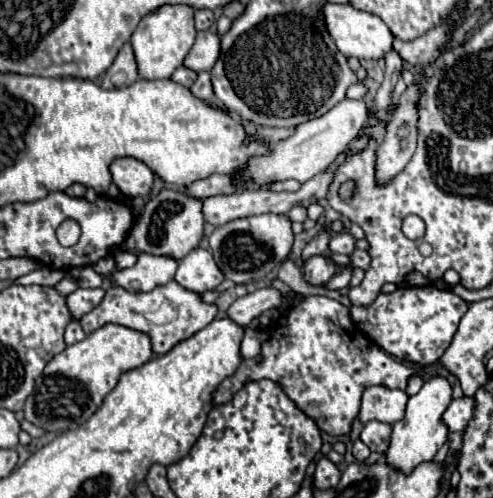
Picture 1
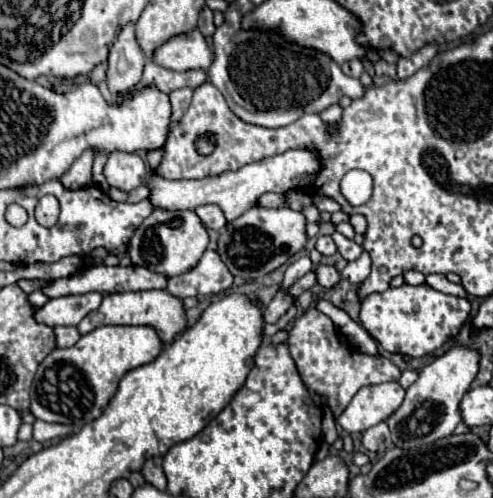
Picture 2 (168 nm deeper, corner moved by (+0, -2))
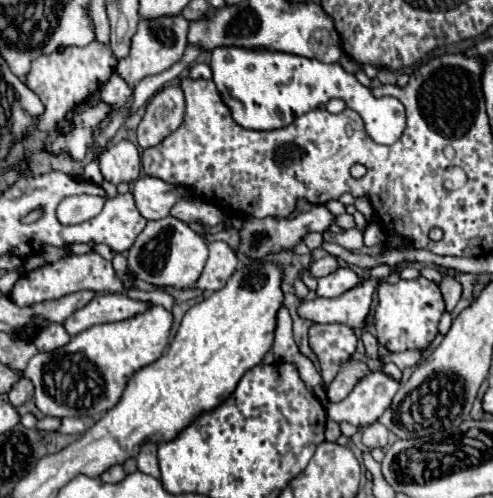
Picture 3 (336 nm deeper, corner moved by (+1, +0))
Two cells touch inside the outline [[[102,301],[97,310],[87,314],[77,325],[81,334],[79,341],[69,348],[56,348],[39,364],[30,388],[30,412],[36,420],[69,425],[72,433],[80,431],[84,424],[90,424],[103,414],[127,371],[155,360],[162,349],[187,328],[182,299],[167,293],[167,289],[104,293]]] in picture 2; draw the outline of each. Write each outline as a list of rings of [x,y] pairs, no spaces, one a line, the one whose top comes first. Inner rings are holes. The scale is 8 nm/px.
[[[151,289],[142,292],[104,293],[102,303],[97,310],[87,314],[77,328],[81,335],[106,325],[151,326],[159,335],[163,345],[173,343],[187,328],[186,308],[182,299],[167,293],[167,289]]]
[[[106,325],[95,328],[92,332],[81,335],[81,338],[69,348],[56,348],[39,364],[30,388],[30,412],[36,420],[47,423],[65,424],[72,427],[72,433],[80,431],[84,424],[90,424],[103,414],[121,377],[133,368],[149,364],[157,358],[165,345],[151,326]]]

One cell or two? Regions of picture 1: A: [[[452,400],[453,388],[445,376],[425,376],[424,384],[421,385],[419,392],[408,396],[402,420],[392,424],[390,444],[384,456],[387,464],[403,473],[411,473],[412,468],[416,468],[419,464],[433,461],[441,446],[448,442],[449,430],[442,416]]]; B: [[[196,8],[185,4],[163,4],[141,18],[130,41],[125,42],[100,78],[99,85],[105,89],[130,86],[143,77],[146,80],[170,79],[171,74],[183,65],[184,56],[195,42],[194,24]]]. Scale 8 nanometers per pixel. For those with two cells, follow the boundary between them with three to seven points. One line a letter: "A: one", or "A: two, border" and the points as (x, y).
A: one
B: two, border (130, 41), (137, 72), (140, 76)

